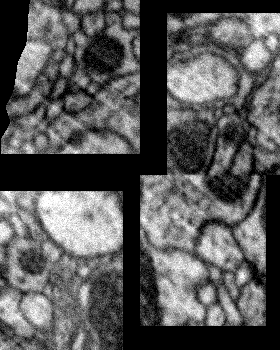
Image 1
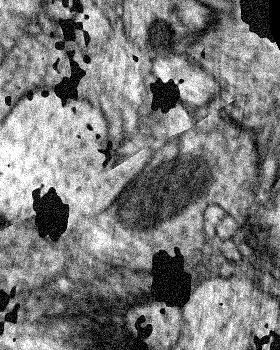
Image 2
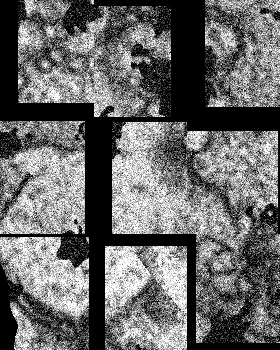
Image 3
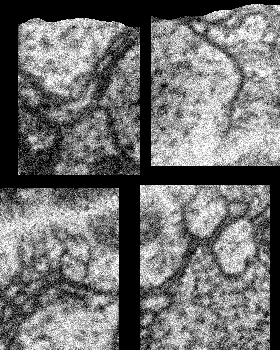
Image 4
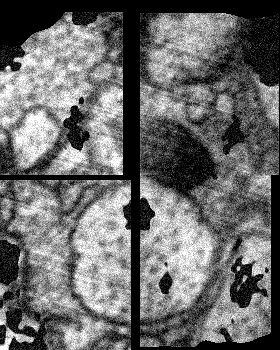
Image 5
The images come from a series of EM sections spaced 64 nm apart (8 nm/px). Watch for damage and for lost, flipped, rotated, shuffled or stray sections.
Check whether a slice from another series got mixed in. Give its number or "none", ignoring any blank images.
1

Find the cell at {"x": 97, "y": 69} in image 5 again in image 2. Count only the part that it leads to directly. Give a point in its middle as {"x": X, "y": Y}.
{"x": 269, "y": 165}

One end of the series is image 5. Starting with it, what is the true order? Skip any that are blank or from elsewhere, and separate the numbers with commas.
5, 4, 2, 3

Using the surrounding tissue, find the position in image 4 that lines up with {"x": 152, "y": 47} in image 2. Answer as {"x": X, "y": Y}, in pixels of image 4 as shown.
{"x": 260, "y": 223}

